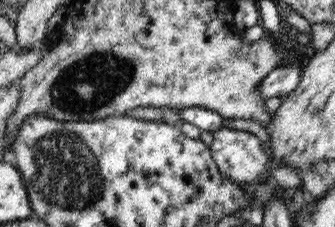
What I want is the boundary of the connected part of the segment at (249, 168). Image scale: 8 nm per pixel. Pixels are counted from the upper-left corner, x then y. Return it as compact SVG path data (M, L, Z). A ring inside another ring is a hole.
M220 127L213 132L213 141L209 146L214 162L220 174L241 186L256 186L268 181L269 156L264 152L260 138L248 130Z

